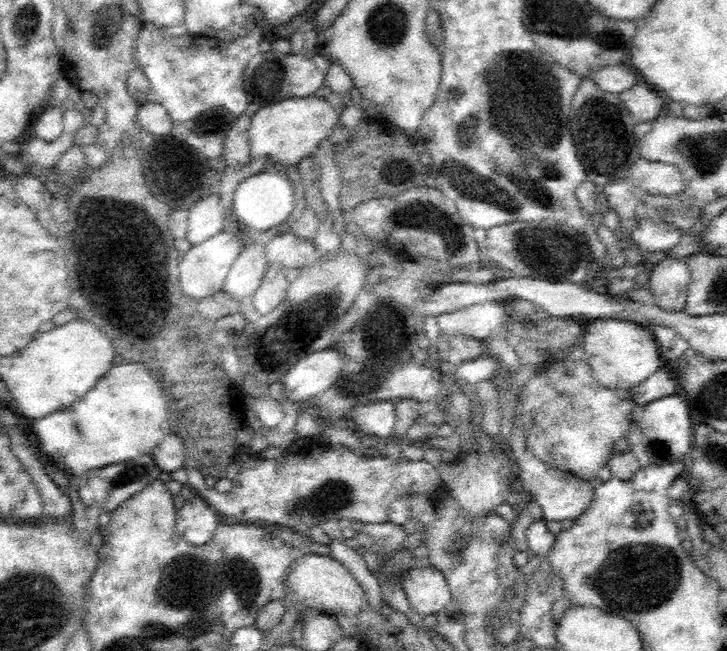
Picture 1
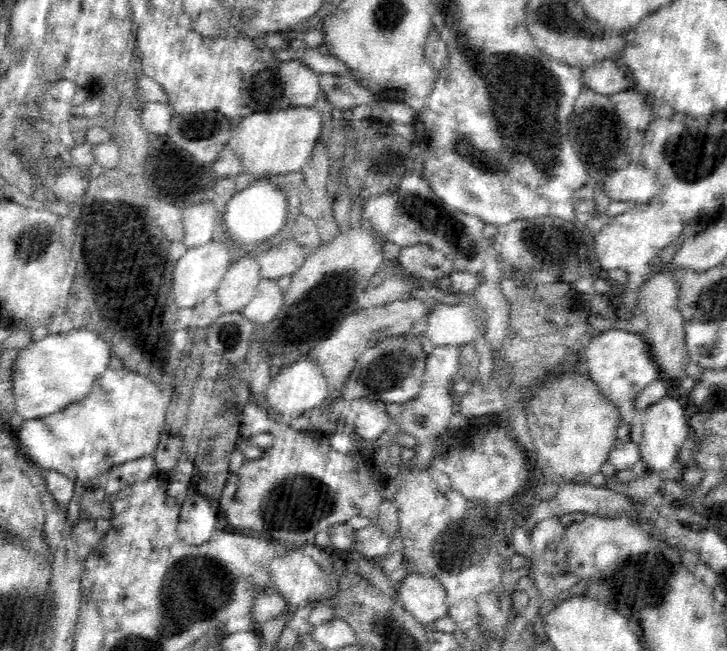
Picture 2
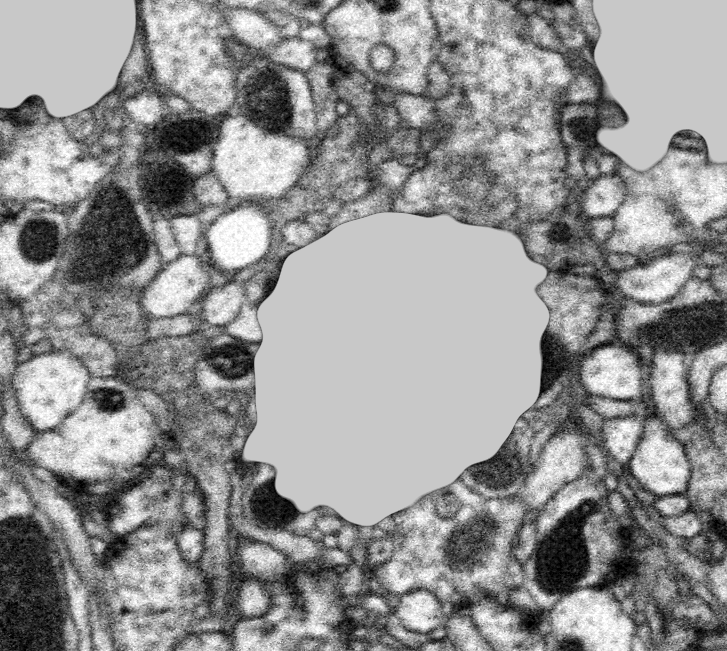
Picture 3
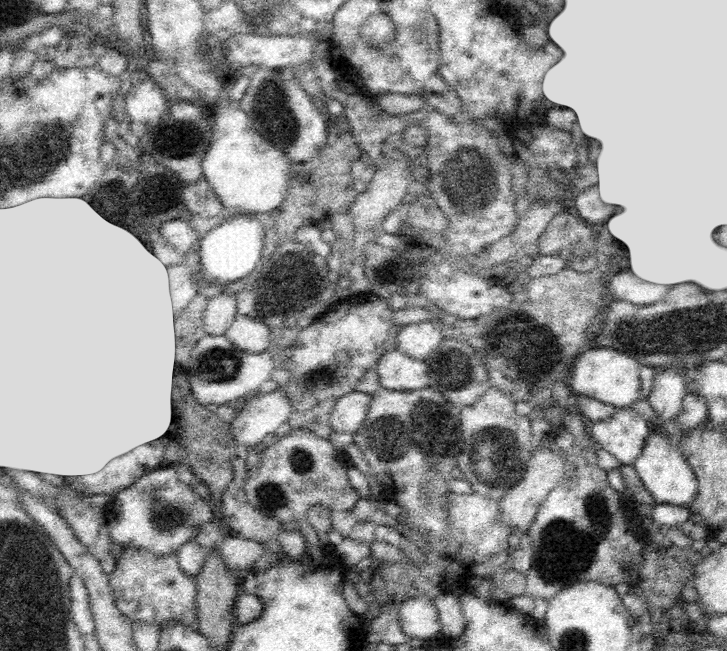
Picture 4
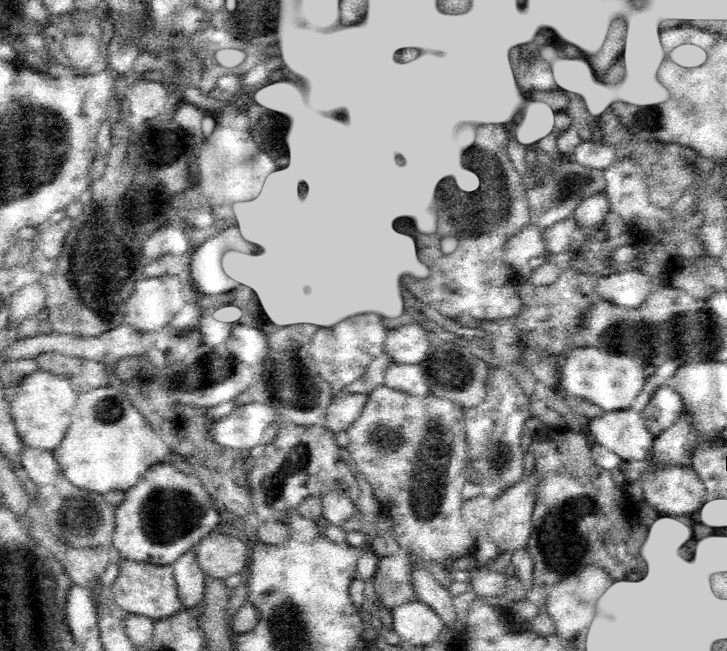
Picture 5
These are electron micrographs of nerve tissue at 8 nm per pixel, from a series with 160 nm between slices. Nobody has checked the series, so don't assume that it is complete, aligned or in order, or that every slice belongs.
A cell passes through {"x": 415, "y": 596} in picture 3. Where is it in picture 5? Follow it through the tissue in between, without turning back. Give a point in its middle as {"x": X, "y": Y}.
{"x": 415, "y": 623}

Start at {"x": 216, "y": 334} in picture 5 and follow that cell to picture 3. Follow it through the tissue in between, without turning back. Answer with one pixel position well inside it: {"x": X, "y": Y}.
{"x": 222, "y": 305}

